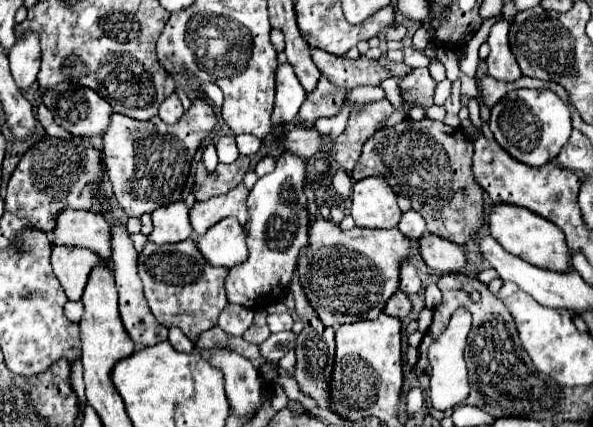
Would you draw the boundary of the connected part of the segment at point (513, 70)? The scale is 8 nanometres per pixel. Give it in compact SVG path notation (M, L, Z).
M503 17L501 21L497 21L491 27L491 35L489 35L489 47L491 53L485 59L487 63L487 73L489 77L497 79L497 81L507 81L513 83L517 81L523 73L515 61L515 55L509 49L509 41L507 41L507 33L509 33L509 21Z

